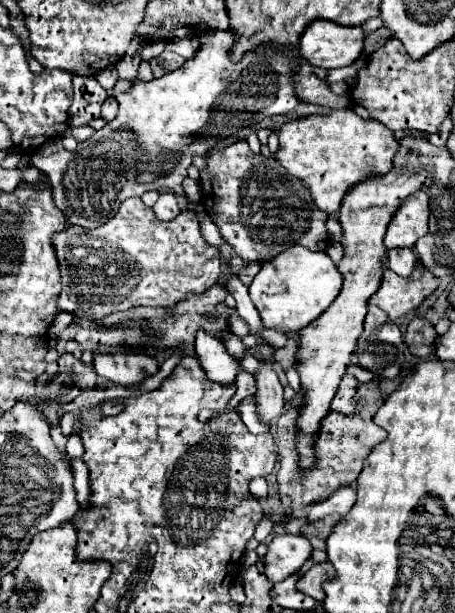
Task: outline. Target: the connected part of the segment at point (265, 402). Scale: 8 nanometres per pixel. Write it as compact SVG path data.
M260 361L256 387L258 387L256 411L264 423L274 425L276 419L282 415L284 397L282 397L282 385L280 385L278 375L274 373L270 361Z

